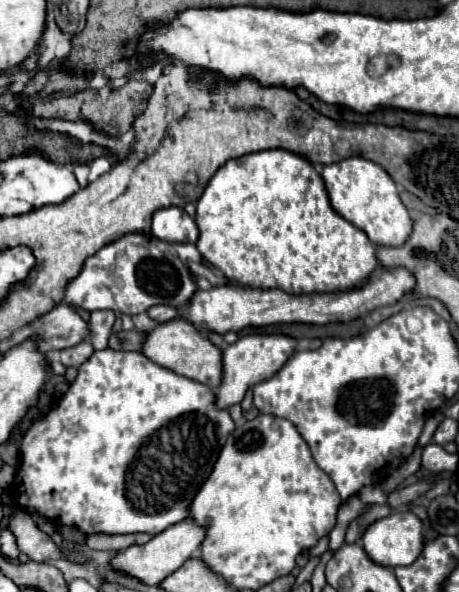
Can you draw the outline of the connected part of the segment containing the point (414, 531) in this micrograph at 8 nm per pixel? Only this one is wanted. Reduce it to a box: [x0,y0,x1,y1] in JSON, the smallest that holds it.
[360,509,422,567]

